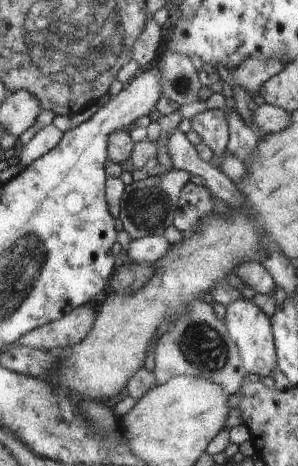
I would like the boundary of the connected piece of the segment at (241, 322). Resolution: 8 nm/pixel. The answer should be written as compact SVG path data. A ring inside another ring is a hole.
M240 298L230 302L225 307L226 314L224 322L234 340L238 352L240 352L240 362L246 368L246 372L256 376L272 375L274 366L276 366L276 350L274 350L274 341L272 340L273 328L270 328L270 320L267 313L254 302L253 299Z

